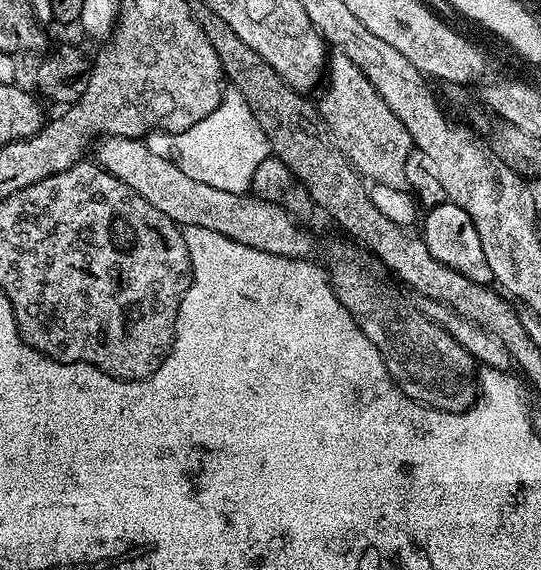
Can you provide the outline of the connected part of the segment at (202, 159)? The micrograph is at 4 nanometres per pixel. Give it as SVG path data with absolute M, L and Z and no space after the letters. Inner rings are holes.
M224 90L223 100L219 102L217 109L213 109L209 117L197 121L197 126L199 126L199 131L211 131L211 135L189 135L189 157L191 159L182 160L184 175L197 181L205 181L217 189L246 192L251 185L253 169L257 169L257 165L261 165L261 161L272 154L269 141L265 137L265 129L257 125L257 117L253 117L253 109L249 109L249 101L245 101L245 97L241 97L239 91ZM207 139L215 139L215 143L223 147L223 155L231 159L231 167L227 167L227 171L207 171L207 155L199 151L199 147L203 147Z

